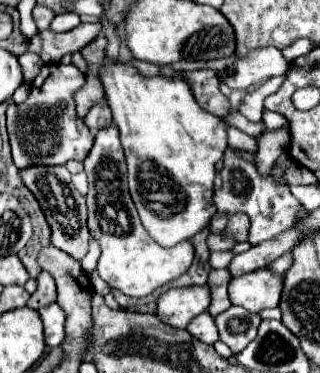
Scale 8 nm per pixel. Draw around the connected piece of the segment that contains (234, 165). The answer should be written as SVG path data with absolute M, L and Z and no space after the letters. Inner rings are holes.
M231 146L225 150L221 180L223 180L223 186L213 196L215 206L219 212L227 212L227 214L245 212L251 218L249 242L253 246L265 240L271 240L279 236L283 230L291 228L297 220L297 212L303 210L303 206L299 206L299 200L289 192L289 186L277 184L271 176L259 176L255 164L239 158L237 150Z

